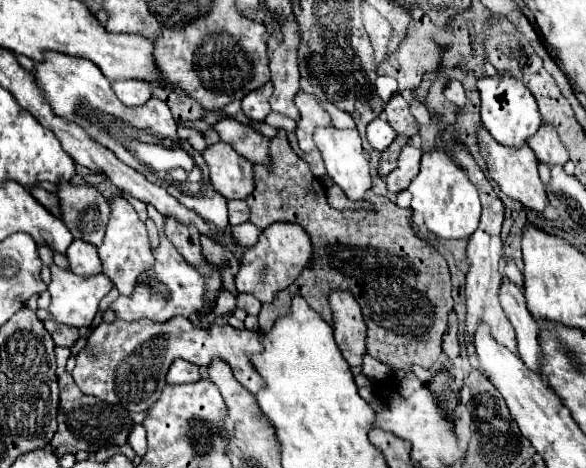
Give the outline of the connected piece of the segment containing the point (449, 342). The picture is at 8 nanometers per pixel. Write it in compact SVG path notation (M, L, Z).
M455 311L449 313L449 327L443 335L443 353L449 359L455 359L459 355L459 339L457 339L457 315Z

